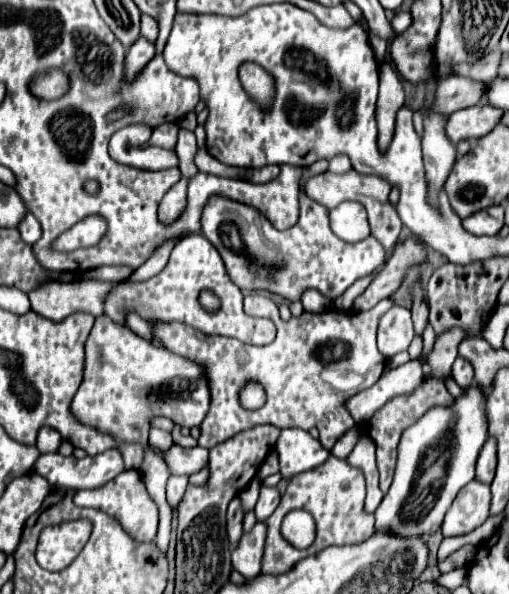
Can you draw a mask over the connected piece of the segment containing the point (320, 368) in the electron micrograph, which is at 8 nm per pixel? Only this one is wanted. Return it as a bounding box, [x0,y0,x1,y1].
[154,294,394,450]

